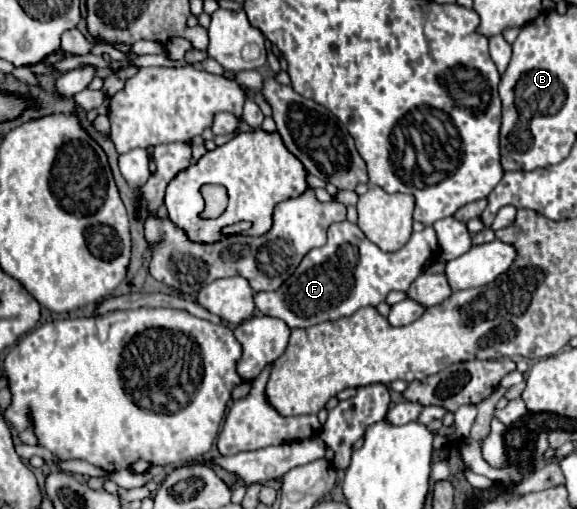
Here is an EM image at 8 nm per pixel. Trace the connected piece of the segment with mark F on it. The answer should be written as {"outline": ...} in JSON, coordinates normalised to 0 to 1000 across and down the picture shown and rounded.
{"outline":[[[601,432],[581,436],[567,452],[567,479],[532,495],[515,523],[515,538],[504,538],[487,566],[445,574],[442,601],[459,621],[487,625],[501,644],[536,644],[556,633],[577,633],[615,617],[629,601],[653,601],[678,570],[702,574],[757,491],[761,483],[747,444],[712,460],[695,491],[664,495],[633,468],[619,440]]]}

